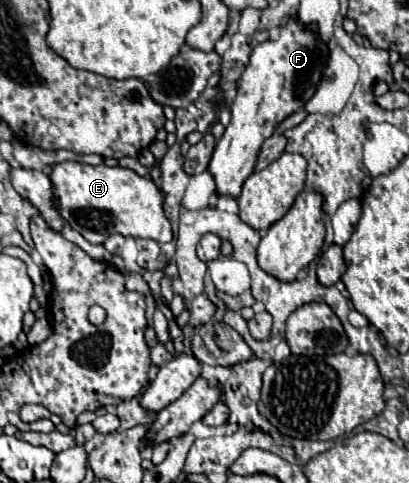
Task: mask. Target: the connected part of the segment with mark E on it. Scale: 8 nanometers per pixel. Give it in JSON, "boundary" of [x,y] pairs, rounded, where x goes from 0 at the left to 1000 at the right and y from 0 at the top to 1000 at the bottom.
{"boundary":[[[191,333],[132,342],[117,366],[132,387],[132,424],[147,449],[220,503],[254,503],[274,482],[362,491],[391,503],[421,499],[421,474],[396,437],[396,400],[367,366],[337,366],[308,346],[225,346]]]}

